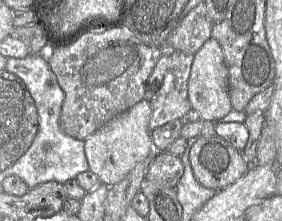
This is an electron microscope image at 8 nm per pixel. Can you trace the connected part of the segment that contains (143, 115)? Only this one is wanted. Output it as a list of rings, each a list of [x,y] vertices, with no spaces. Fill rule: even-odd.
[[[142,99],[125,112],[112,118],[84,140],[89,170],[98,176],[101,183],[109,187],[120,182],[138,162],[154,155],[151,131],[148,127],[150,117],[150,101]]]

